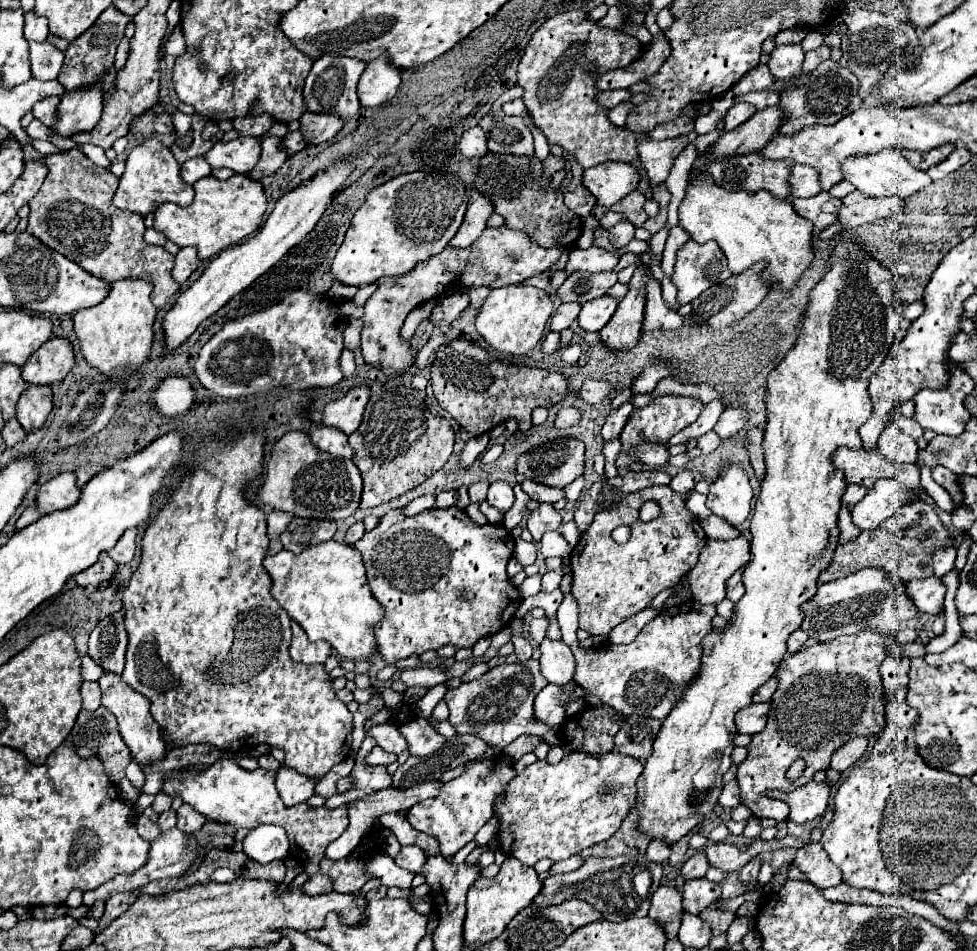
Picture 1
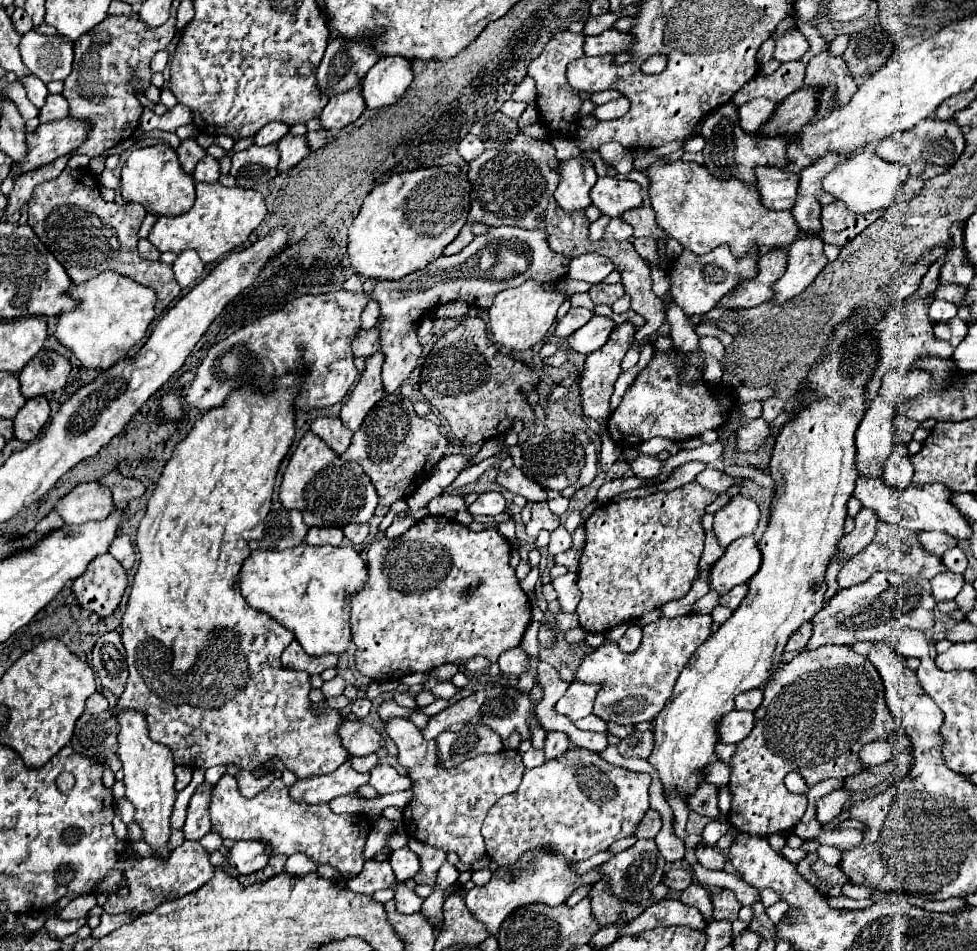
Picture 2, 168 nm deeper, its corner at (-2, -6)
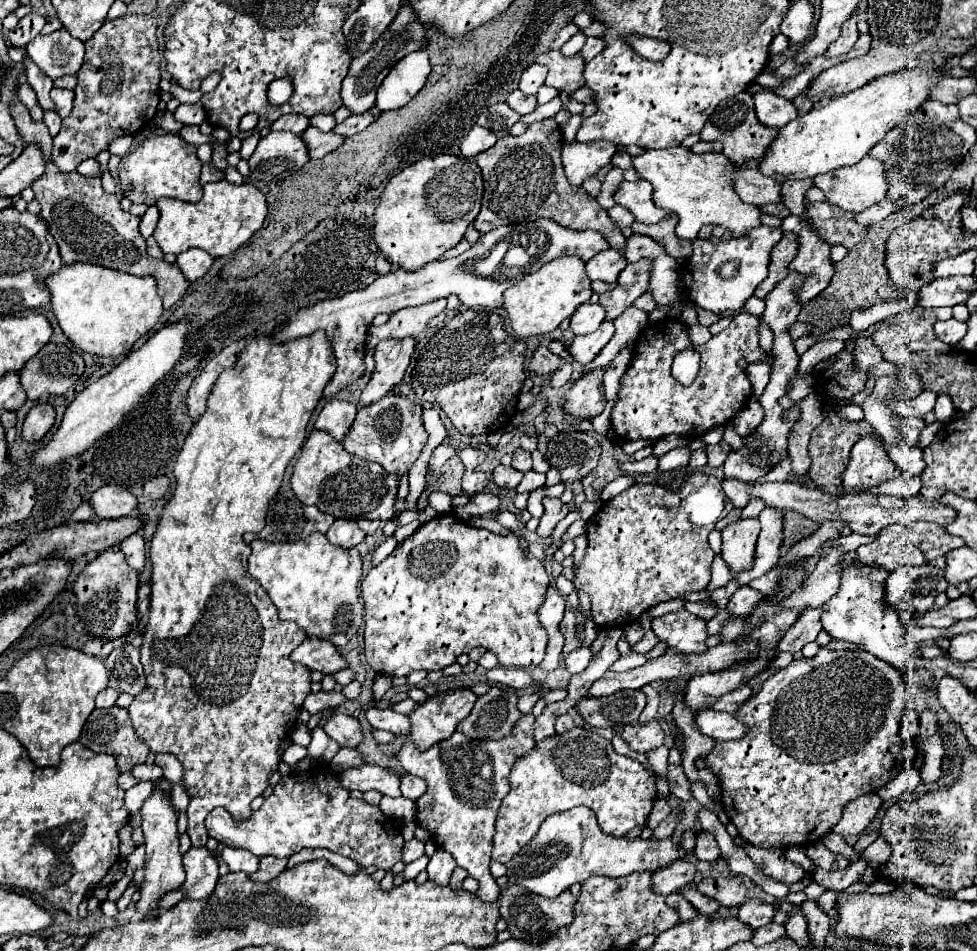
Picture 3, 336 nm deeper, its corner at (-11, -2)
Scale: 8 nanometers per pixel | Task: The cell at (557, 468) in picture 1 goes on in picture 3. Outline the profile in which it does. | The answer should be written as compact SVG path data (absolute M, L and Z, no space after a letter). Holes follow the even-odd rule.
M584 432L556 434L548 440L544 460L556 468L562 482L578 482L598 466L600 444L594 436Z

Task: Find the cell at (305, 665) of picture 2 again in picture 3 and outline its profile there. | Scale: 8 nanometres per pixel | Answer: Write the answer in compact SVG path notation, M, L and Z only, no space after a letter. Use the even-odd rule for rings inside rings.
M306 638L292 654L292 662L298 662L310 670L320 670L324 674L332 674L336 670L346 668L346 660L340 656L338 648L332 642L324 642L318 638Z

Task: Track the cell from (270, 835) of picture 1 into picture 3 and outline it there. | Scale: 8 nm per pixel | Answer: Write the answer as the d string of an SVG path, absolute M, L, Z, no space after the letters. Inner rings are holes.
M230 846L224 848L222 858L228 864L230 872L246 872L246 874L254 874L260 862L260 858L256 858L254 854L248 854L248 850L236 850Z

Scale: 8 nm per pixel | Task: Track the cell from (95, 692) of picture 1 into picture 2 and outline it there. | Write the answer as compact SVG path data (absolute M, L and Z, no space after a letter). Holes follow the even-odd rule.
M95 692L93 696L89 696L87 700L87 712L95 714L95 712L105 712L109 706L107 706L107 698L101 694L101 692Z

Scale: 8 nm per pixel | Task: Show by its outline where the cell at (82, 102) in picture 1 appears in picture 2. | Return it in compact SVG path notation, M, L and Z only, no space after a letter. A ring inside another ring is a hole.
M69 116L59 122L47 122L39 124L33 132L25 136L27 144L27 156L15 164L15 170L11 176L19 176L23 172L37 170L49 162L53 162L59 156L69 154L69 150L75 150L79 142L87 136L87 122L71 120Z

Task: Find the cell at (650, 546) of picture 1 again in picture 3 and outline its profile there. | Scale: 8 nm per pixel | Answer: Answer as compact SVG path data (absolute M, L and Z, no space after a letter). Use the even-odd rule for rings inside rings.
M704 472L688 474L682 488L676 492L670 492L658 484L634 484L622 494L604 502L602 508L588 520L588 550L574 576L574 586L590 594L592 620L598 624L598 628L624 628L642 612L660 602L704 590L710 582L710 564L714 558L708 544L708 534L732 508L734 506L728 502L720 480Z

